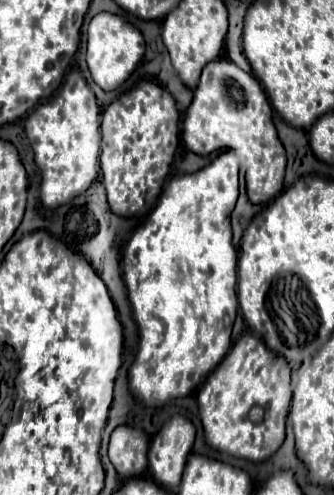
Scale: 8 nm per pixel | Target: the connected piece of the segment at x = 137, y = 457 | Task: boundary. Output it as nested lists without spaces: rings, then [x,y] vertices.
[[[120,425],[112,431],[108,457],[124,479],[138,477],[146,471],[148,443],[148,435],[142,429]]]

